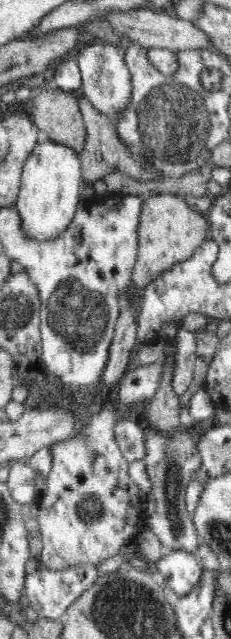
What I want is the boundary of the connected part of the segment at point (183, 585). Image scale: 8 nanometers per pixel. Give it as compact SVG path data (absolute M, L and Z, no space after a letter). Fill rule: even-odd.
M183 550L165 552L162 559L155 564L156 573L163 577L162 583L169 586L178 597L187 595L201 581L201 571L204 569L196 553Z

